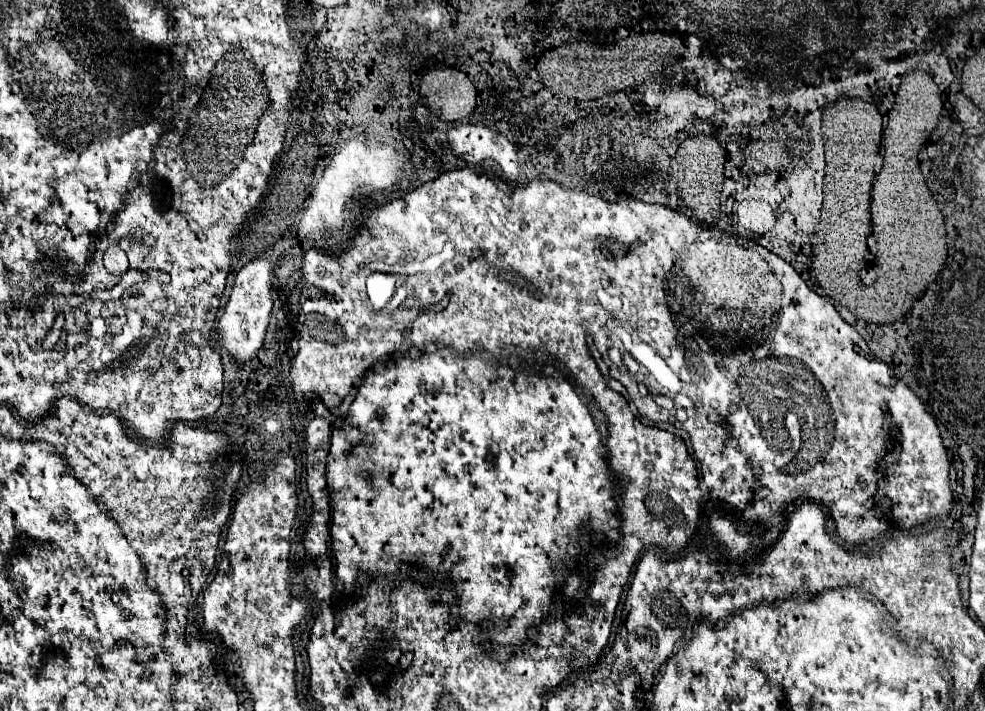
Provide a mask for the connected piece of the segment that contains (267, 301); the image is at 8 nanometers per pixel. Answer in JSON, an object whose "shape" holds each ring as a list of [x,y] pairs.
{"shape":[[[251,262],[251,264],[242,267],[236,275],[229,302],[225,306],[225,312],[219,320],[221,348],[225,348],[225,352],[237,364],[249,362],[263,344],[265,330],[269,324],[269,314],[273,308],[271,274],[273,274],[273,262]]]}

